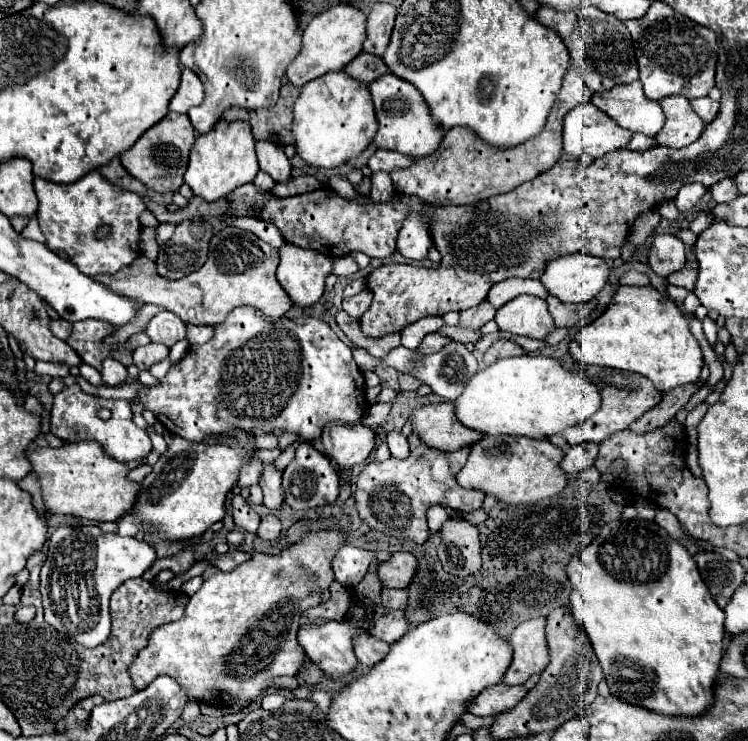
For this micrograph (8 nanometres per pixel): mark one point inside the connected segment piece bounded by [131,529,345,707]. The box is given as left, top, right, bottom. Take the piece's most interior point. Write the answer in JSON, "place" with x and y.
{"place":[239,631]}

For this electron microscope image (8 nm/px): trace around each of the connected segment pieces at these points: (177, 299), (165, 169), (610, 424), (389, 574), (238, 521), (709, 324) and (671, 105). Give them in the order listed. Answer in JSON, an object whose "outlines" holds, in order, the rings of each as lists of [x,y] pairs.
{"outlines":[[[[225,227],[209,241],[205,265],[199,271],[181,277],[179,281],[159,277],[155,271],[155,261],[145,255],[139,255],[131,269],[123,269],[123,273],[117,273],[115,277],[99,277],[99,281],[111,285],[111,289],[127,293],[129,297],[139,297],[143,303],[155,303],[159,307],[171,309],[187,325],[217,325],[219,321],[225,321],[231,309],[241,305],[259,309],[271,319],[283,317],[293,303],[287,299],[287,293],[275,279],[277,265],[279,251],[275,247],[259,239],[253,231]]],[[[169,111],[159,123],[147,129],[129,151],[121,155],[121,163],[129,175],[139,179],[149,189],[155,189],[159,193],[171,193],[177,191],[183,183],[183,173],[187,169],[189,151],[193,143],[195,143],[195,129],[189,117]]],[[[561,359],[561,365],[565,369],[583,373],[585,377],[589,377],[593,381],[593,385],[599,389],[601,395],[601,407],[595,415],[591,415],[587,421],[583,421],[581,425],[569,427],[563,433],[555,433],[549,437],[549,441],[553,445],[557,445],[559,449],[567,451],[573,445],[579,445],[583,441],[591,441],[591,443],[601,443],[607,437],[611,437],[617,431],[627,429],[633,421],[637,421],[645,411],[653,409],[659,401],[661,401],[661,393],[651,385],[651,381],[647,381],[645,377],[639,377],[637,373],[623,373],[619,369],[611,369],[611,367],[599,367],[599,365],[581,365],[575,359]]],[[[391,553],[387,561],[377,563],[381,587],[407,587],[415,575],[417,559],[411,553]]],[[[235,495],[233,501],[231,501],[231,507],[233,507],[233,521],[237,527],[241,527],[243,531],[249,531],[249,533],[257,533],[257,527],[259,527],[259,515],[249,507],[249,503],[241,497],[241,495]]],[[[703,319],[703,333],[705,333],[705,337],[707,337],[707,341],[709,341],[709,345],[711,345],[711,349],[715,349],[715,345],[717,345],[717,325],[715,325],[715,321],[713,319]]],[[[669,95],[663,97],[659,101],[663,113],[665,113],[665,125],[663,129],[655,135],[657,145],[667,145],[667,147],[685,147],[689,143],[693,143],[705,123],[695,115],[695,111],[691,109],[689,101],[683,95]]]]}

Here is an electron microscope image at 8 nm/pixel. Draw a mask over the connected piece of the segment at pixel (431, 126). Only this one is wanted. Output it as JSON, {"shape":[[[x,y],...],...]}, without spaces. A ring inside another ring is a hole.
{"shape":[[[385,73],[383,77],[375,79],[369,85],[369,93],[379,123],[379,129],[373,137],[373,145],[377,149],[397,151],[409,157],[425,157],[439,147],[439,141],[443,139],[443,131],[439,129],[439,125],[431,121],[431,115],[427,113],[427,105],[423,105],[423,97],[419,97],[419,91],[415,91],[413,85],[407,85],[407,81],[399,81],[391,73]]]}

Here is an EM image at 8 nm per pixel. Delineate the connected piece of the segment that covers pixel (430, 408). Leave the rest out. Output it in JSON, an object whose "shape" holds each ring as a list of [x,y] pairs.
{"shape":[[[451,403],[419,405],[411,411],[407,421],[413,425],[413,435],[439,451],[457,451],[463,445],[473,445],[483,437],[483,433],[471,431],[455,421]]]}

